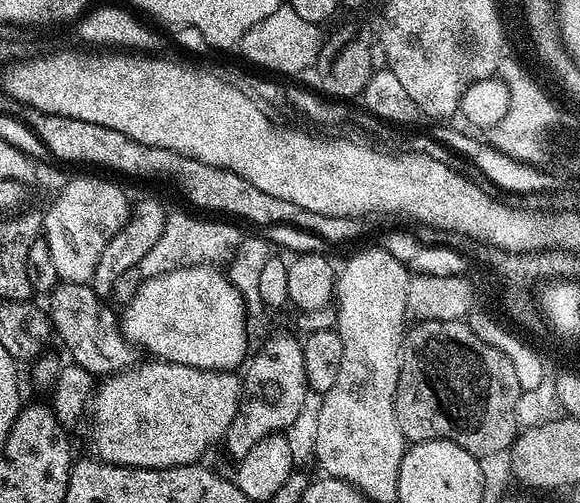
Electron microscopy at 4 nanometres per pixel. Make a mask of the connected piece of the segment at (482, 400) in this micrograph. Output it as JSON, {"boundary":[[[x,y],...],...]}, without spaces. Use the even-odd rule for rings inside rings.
{"boundary":[[[464,320],[423,321],[414,326],[405,334],[399,383],[393,400],[397,422],[406,442],[453,441],[478,459],[501,452],[504,454],[517,439],[516,405],[522,394],[511,359],[503,351],[479,339]]]}

